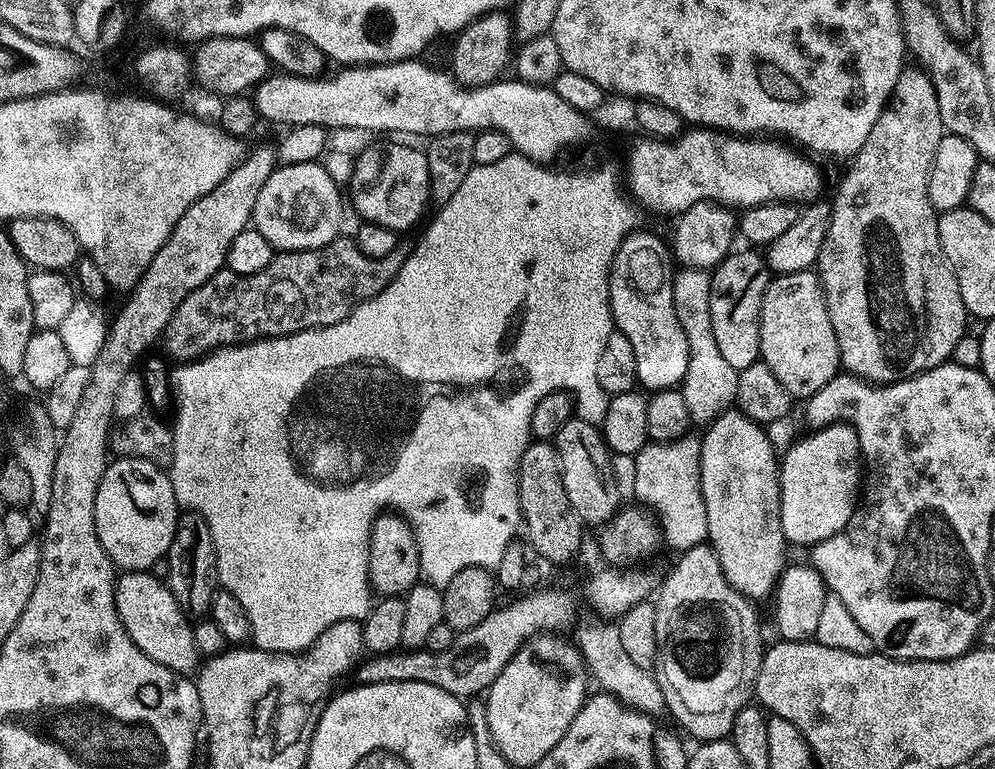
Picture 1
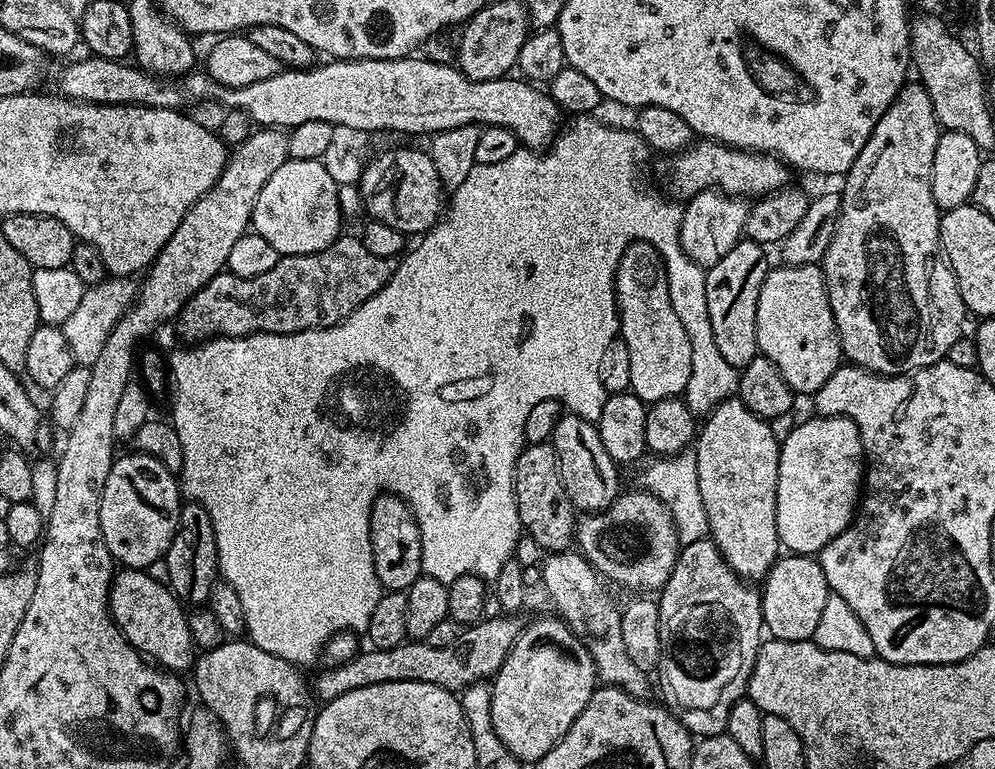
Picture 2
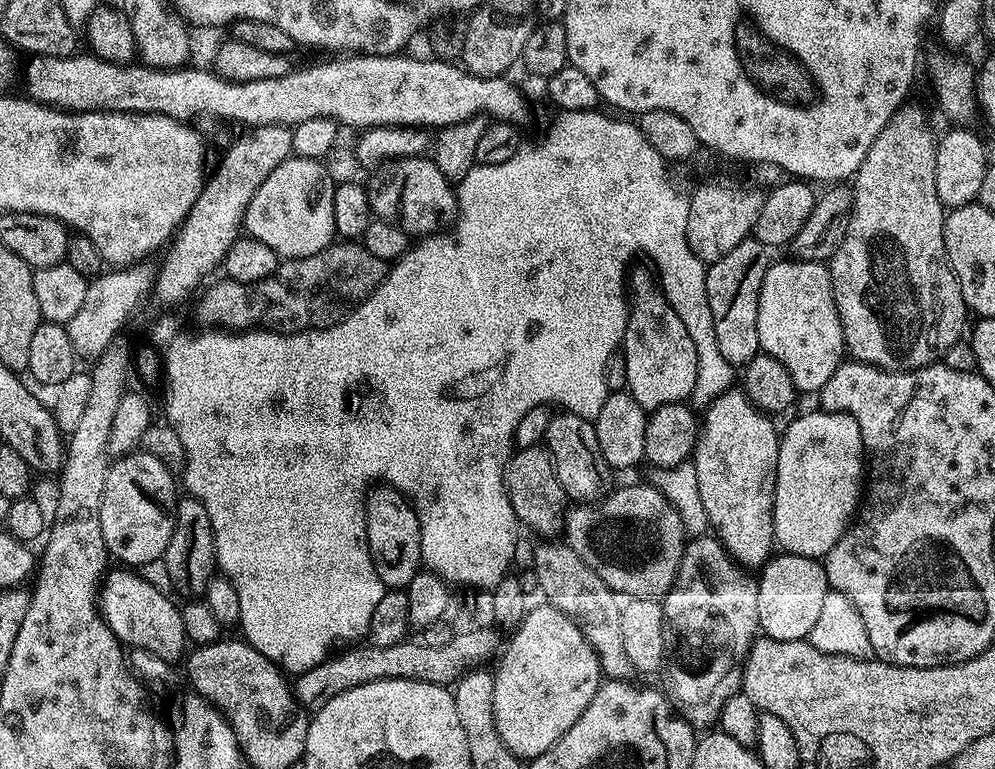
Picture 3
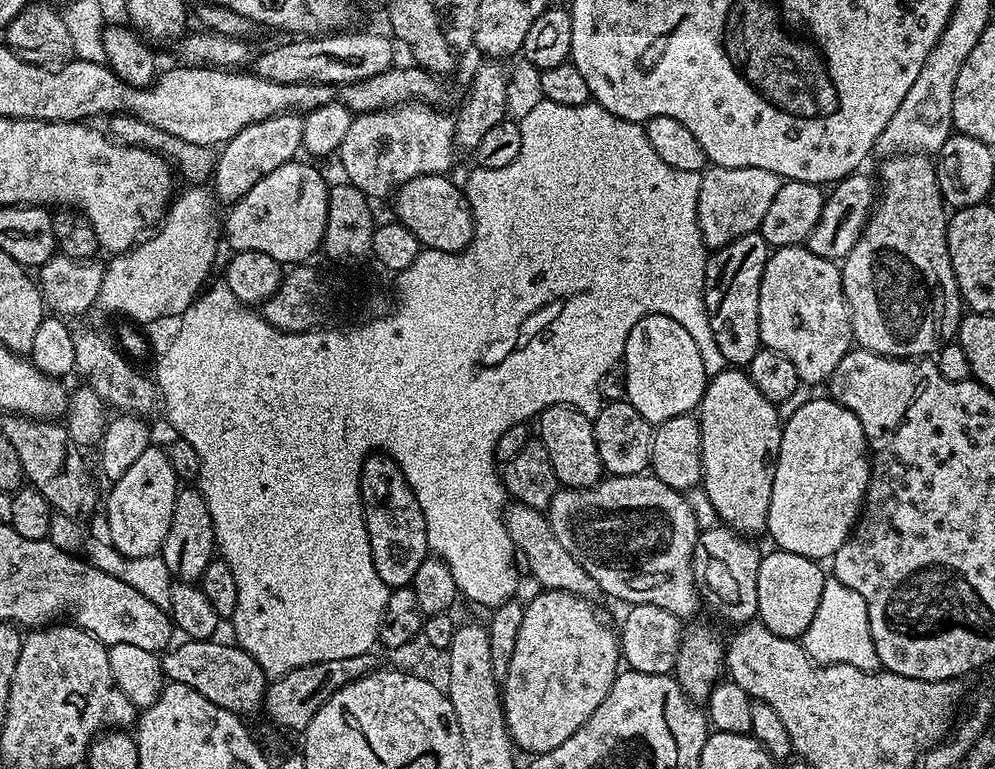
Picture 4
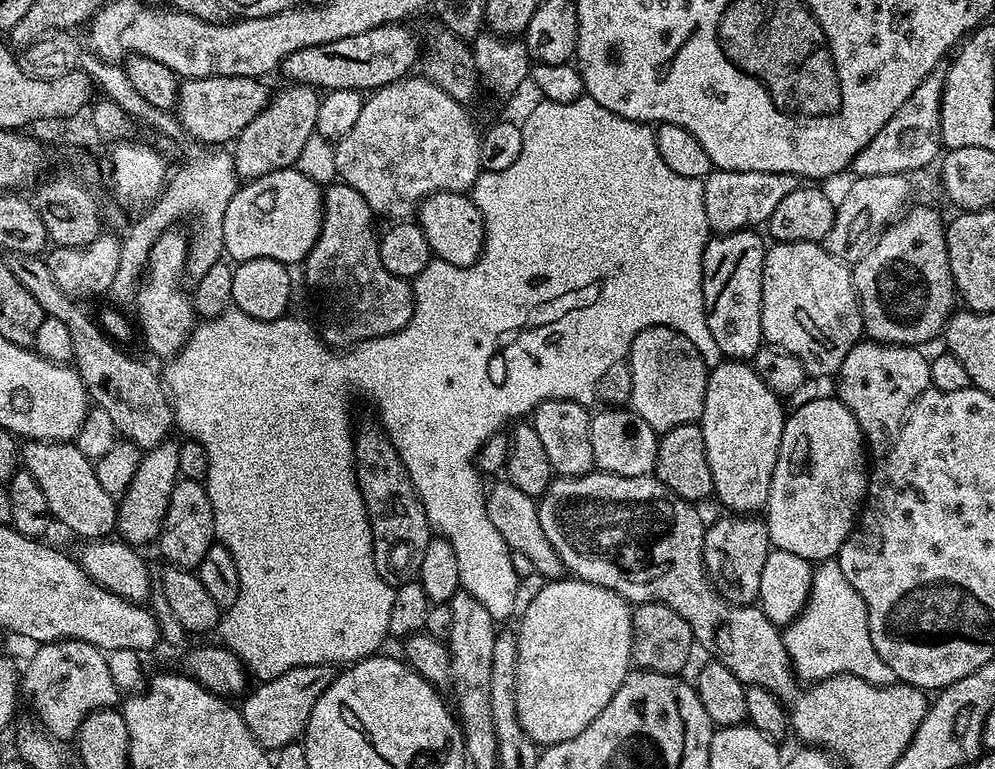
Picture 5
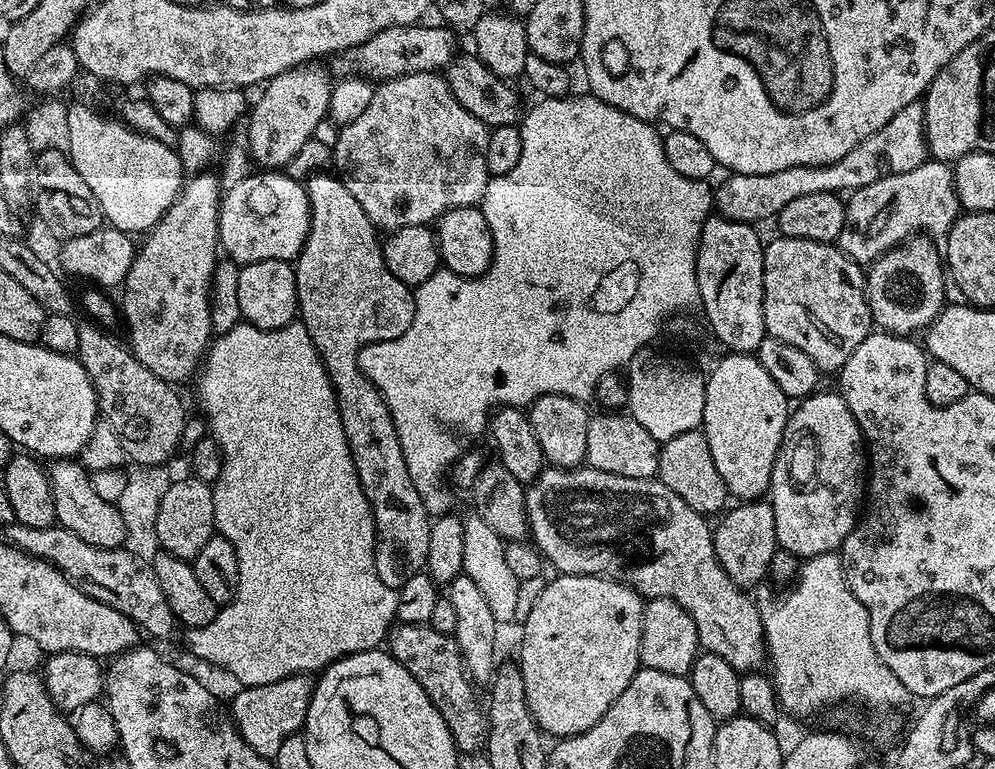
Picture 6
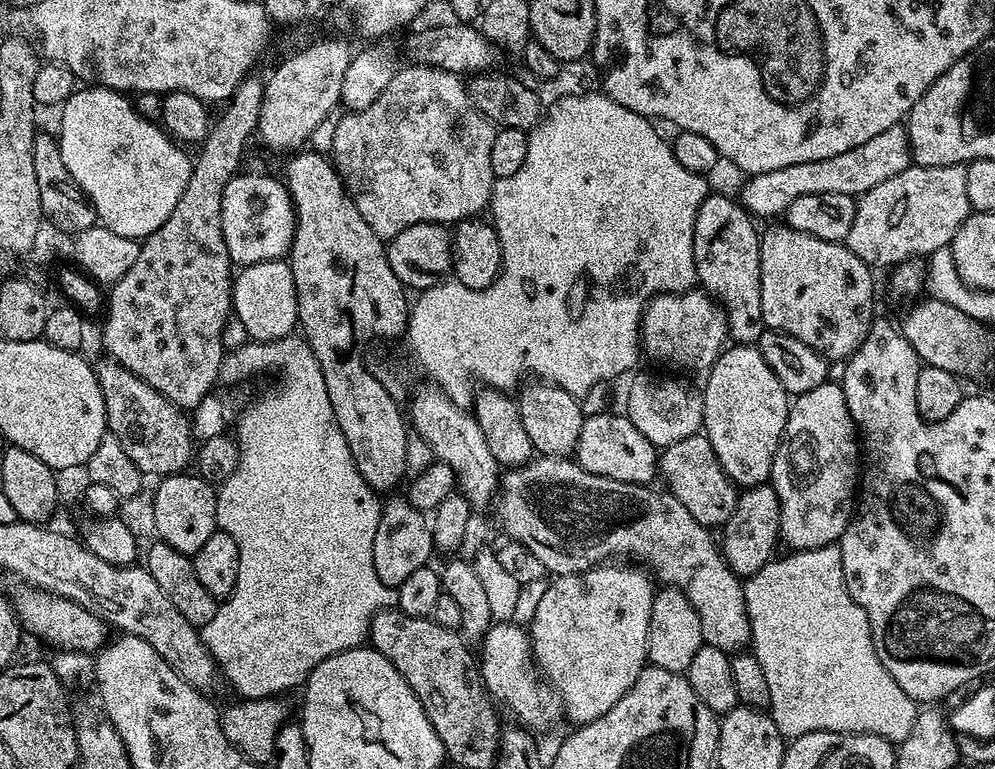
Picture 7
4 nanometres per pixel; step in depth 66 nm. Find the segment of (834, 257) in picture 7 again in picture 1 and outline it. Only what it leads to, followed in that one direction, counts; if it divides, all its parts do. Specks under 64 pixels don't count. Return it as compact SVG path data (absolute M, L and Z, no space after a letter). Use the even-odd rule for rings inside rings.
M815 271L785 272L769 279L760 311L760 360L800 402L818 394L841 371L838 338L830 326L824 288Z

